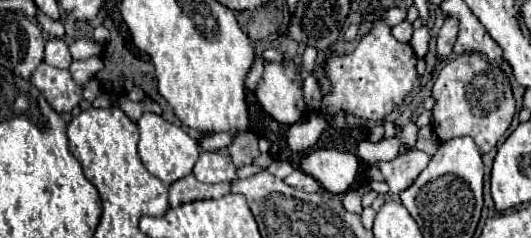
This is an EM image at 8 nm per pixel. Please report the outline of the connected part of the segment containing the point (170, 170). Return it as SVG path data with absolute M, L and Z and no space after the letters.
M143 113L143 117L137 121L137 127L141 133L139 155L151 175L161 179L165 185L171 185L177 179L191 175L193 165L197 163L197 157L199 157L197 141L193 141L181 127L167 123L161 115L155 115L155 113Z

